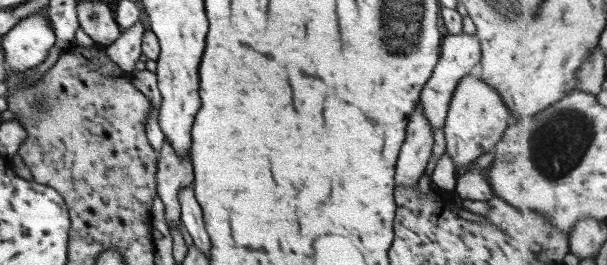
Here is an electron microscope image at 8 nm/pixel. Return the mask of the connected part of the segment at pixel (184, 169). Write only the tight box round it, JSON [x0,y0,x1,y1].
[155,140,193,229]

